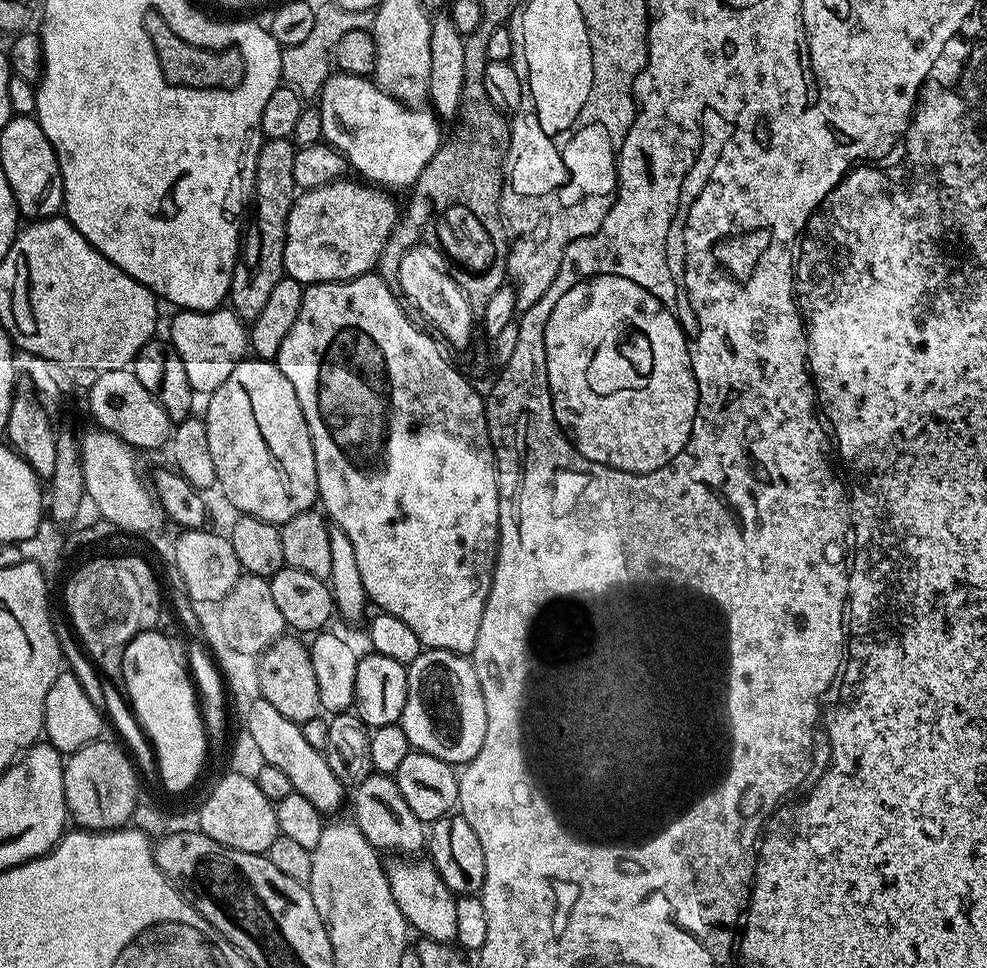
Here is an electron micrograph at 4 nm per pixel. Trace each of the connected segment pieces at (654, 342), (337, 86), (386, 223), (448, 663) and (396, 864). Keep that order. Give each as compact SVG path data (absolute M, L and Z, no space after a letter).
M589 276L587 280L577 282L573 288L566 290L554 306L546 322L546 374L548 384L556 387L556 392L564 396L564 404L576 412L576 436L580 436L580 448L592 456L592 460L608 460L608 464L620 464L620 468L646 468L653 472L663 465L688 436L688 424L692 424L692 404L698 401L698 388L692 388L692 363L688 353L688 339L676 317L667 310L660 312L608 312L608 288L599 276Z
M341 71L329 76L320 91L318 107L322 114L323 139L346 157L349 169L357 177L388 190L411 189L442 143L442 124L435 112L424 106L409 106L398 102L366 76L351 76Z
M356 178L335 180L309 192L301 191L286 222L285 273L305 286L369 275L377 267L398 219L398 204L396 208L387 195L391 196Z
M430 648L421 650L407 670L406 706L399 725L409 745L453 766L470 763L486 738L486 702L471 659L459 652Z
M392 858L387 861L386 871L390 882L390 894L394 894L394 902L398 902L398 910L406 918L409 929L425 940L452 944L458 934L458 910L455 892L451 892L442 882L438 870L427 859L416 860L411 864L408 858Z

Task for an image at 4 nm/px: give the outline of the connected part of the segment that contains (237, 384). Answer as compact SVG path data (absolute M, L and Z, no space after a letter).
M240 360L230 378L215 388L207 400L208 413L203 413L202 419L206 438L210 438L216 483L219 491L224 491L225 498L237 508L235 511L277 526L309 511L318 500L314 446L310 442L310 430L306 426L302 406L298 406L298 394L294 394L294 386L290 386L280 367L271 360Z

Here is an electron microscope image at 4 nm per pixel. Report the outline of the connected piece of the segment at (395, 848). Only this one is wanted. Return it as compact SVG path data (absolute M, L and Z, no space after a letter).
M373 772L371 776L364 779L361 784L355 785L353 794L350 796L350 804L352 800L351 819L362 830L362 834L366 834L366 838L381 853L392 852L388 854L416 854L408 852L416 852L425 847L426 844L426 824L416 817L414 810L410 810L410 806L406 806L406 798L402 798L402 790L398 790L395 779L392 776L383 776L381 772Z

